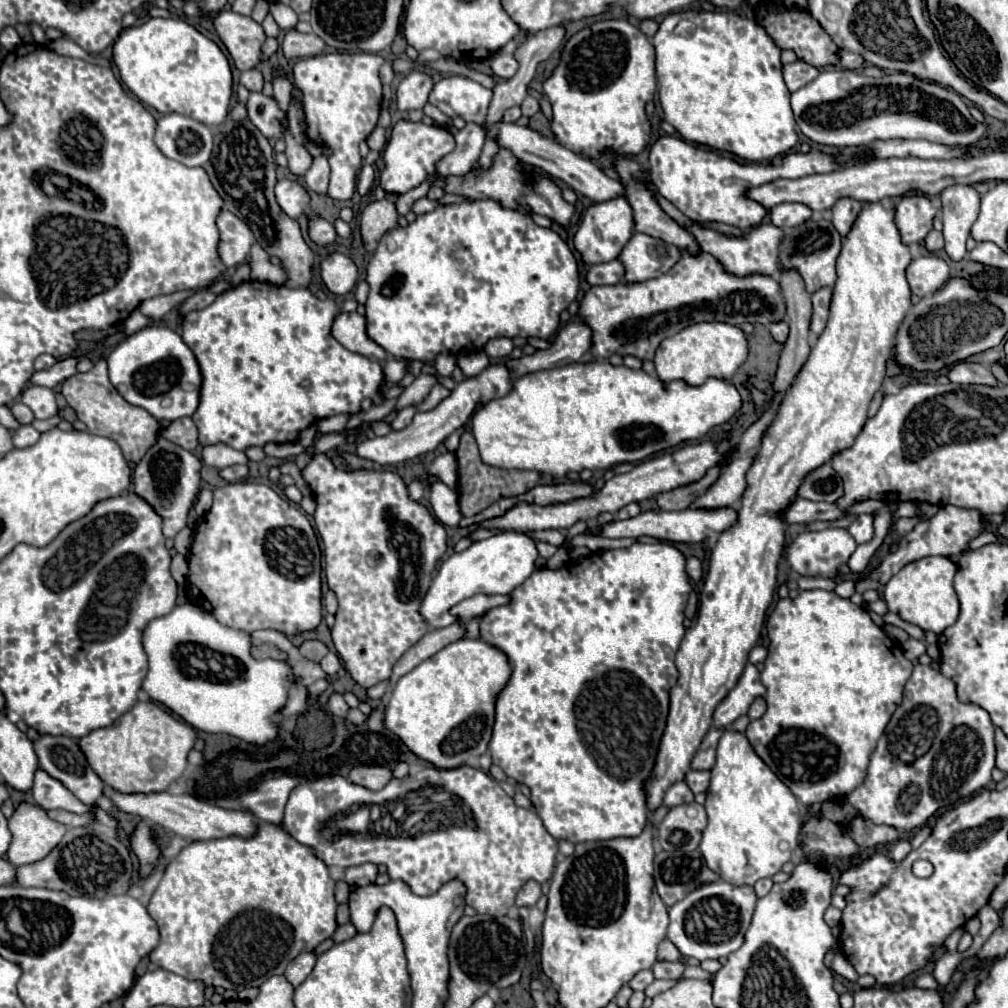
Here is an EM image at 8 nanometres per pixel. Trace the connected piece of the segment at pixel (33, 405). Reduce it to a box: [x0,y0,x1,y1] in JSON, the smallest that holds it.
[21,384,59,420]

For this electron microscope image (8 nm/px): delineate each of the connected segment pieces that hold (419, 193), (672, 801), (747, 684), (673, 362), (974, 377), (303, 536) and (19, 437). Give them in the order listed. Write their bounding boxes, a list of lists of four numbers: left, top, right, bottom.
[[397,178,435,214],[663,780,693,808],[713,664,765,730],[653,322,749,386],[949,362,999,386],[189,481,323,636],[13,426,41,448]]

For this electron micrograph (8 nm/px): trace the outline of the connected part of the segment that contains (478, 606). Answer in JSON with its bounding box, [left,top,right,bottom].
[453,596,509,622]

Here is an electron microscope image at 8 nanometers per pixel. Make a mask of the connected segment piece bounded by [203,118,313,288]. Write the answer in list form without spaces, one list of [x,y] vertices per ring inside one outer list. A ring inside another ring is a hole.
[[[227,118],[217,134],[215,134],[215,146],[209,162],[203,166],[211,184],[219,192],[219,196],[225,202],[225,210],[241,218],[255,234],[257,244],[261,244],[271,256],[281,258],[289,280],[285,286],[291,288],[303,288],[311,282],[311,266],[313,266],[313,252],[305,244],[299,222],[289,218],[277,204],[275,198],[275,158],[273,158],[273,146],[269,140],[253,126],[249,118],[245,120],[233,120]]]

